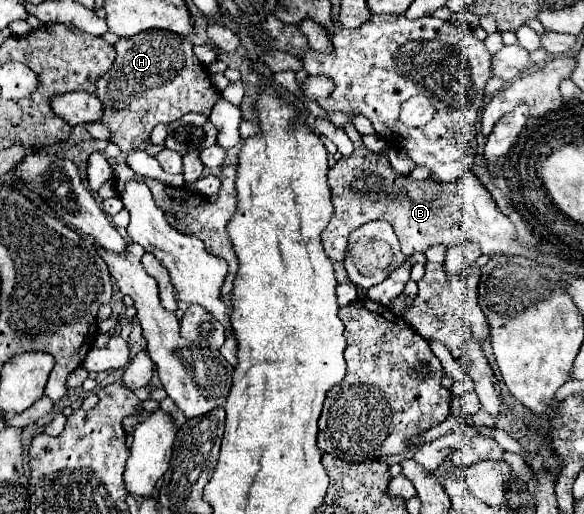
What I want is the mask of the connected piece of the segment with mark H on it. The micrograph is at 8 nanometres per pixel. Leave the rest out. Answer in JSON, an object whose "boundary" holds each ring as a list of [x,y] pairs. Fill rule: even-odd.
{"boundary":[[[152,29],[120,39],[114,49],[116,61],[106,77],[98,81],[96,97],[106,107],[102,123],[112,129],[112,143],[116,143],[124,153],[146,143],[158,123],[172,123],[190,111],[206,117],[210,115],[218,91],[214,89],[204,65],[196,59],[194,43],[190,39],[170,31]]]}

